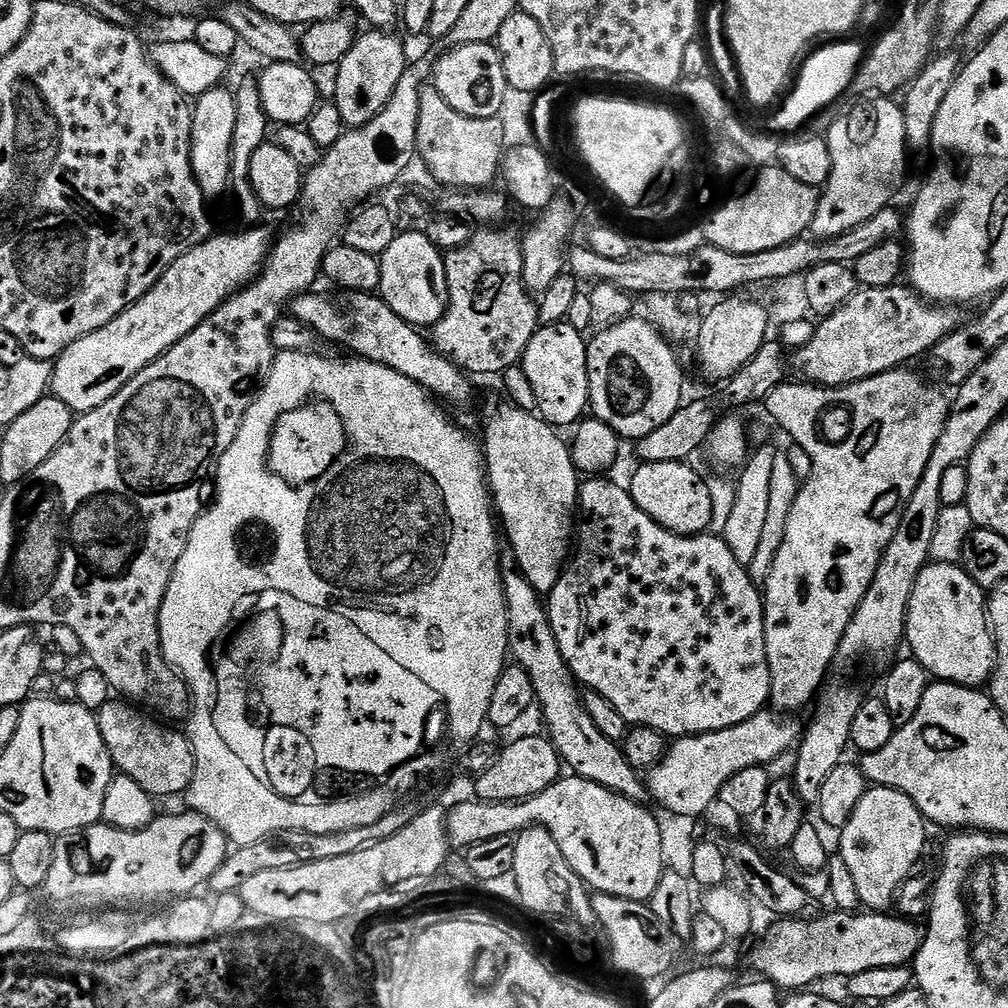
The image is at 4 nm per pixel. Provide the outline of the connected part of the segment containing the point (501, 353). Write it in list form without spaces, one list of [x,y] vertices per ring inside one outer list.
[[[484,226],[476,231],[469,235],[468,241],[462,247],[451,249],[444,256],[448,306],[444,316],[431,329],[430,343],[433,349],[456,364],[465,374],[471,374],[473,377],[499,377],[507,368],[517,367],[523,361],[526,346],[530,346],[530,338],[534,338],[540,324],[540,306],[522,278],[524,246],[521,237],[507,232],[504,226]]]

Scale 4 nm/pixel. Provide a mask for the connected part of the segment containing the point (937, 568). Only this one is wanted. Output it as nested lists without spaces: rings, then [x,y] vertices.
[[[930,562],[918,574],[918,582],[914,582],[914,594],[910,594],[910,606],[908,607],[908,622],[904,626],[904,635],[906,637],[906,648],[910,651],[911,659],[917,660],[929,674],[929,677],[946,684],[957,684],[963,688],[983,689],[992,679],[992,673],[996,671],[996,638],[992,635],[992,625],[988,622],[988,610],[986,607],[986,592],[970,578],[970,574],[964,571],[959,563],[935,563]]]

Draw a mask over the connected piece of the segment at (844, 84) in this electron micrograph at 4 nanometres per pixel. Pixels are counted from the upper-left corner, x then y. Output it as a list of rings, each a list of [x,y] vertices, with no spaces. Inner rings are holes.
[[[852,38],[845,39],[843,42],[828,42],[820,47],[817,47],[815,51],[803,61],[802,67],[798,72],[798,79],[795,81],[795,84],[797,83],[796,89],[794,89],[794,84],[791,91],[783,97],[779,107],[775,109],[777,112],[772,116],[773,129],[771,129],[771,131],[773,133],[799,133],[801,131],[799,128],[802,127],[807,120],[814,119],[823,108],[830,107],[844,91],[847,93],[849,89],[851,89],[852,80],[856,77],[856,71],[860,68],[866,55],[866,48],[863,48],[860,44],[855,44]],[[824,46],[825,48],[820,48]],[[799,76],[800,81],[798,81]]]

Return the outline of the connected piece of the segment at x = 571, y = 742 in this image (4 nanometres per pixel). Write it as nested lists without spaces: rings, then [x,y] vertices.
[[[508,550],[501,555],[500,570],[504,583],[506,598],[506,614],[508,615],[508,650],[511,659],[526,674],[530,674],[530,682],[534,682],[534,694],[538,712],[544,715],[546,735],[558,750],[561,761],[568,764],[575,775],[584,780],[594,782],[598,786],[608,788],[617,796],[628,800],[644,802],[650,793],[642,779],[641,773],[626,762],[623,747],[617,741],[606,738],[598,726],[594,726],[594,718],[586,710],[578,681],[562,658],[562,650],[554,638],[552,623],[548,617],[545,597],[516,567],[516,556]]]

